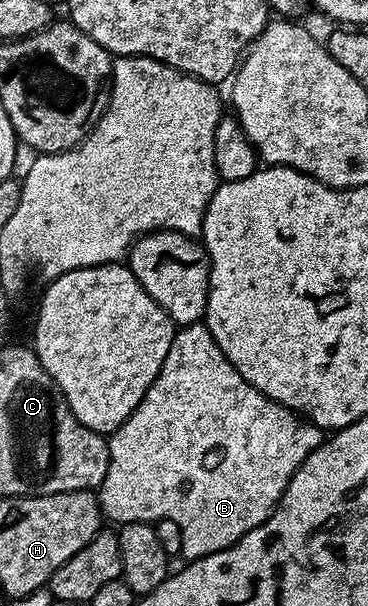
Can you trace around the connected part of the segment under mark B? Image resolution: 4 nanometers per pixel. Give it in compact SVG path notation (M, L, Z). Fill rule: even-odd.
M195 324L181 327L175 333L172 348L168 348L168 356L164 356L164 364L160 368L156 380L148 388L148 392L144 392L140 404L131 412L128 420L124 420L124 424L120 424L120 428L109 435L108 441L110 443L108 472L97 491L103 515L107 519L122 518L121 520L126 522L149 522L151 524L159 522L161 518L176 520L176 524L180 524L182 529L181 557L193 560L208 556L212 552L228 549L232 544L239 542L248 532L252 532L252 528L264 524L264 520L268 520L268 516L277 508L284 488L288 488L288 484L300 468L300 464L304 464L306 457L324 441L324 431L321 426L314 425L302 415L295 414L286 406L273 402L271 398L264 396L256 388L252 388L252 384L248 384L248 380L244 380L244 376L240 376L240 372L236 372L236 368L232 368L232 364L226 359L224 352L220 352L220 348L207 326Z

